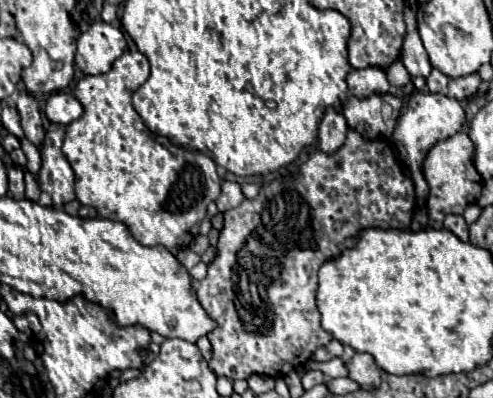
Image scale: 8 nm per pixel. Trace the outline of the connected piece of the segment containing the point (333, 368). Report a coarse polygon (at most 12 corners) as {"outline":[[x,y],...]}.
{"outline":[[340,358],[328,362],[310,360],[310,368],[324,372],[328,378],[348,376]]}

